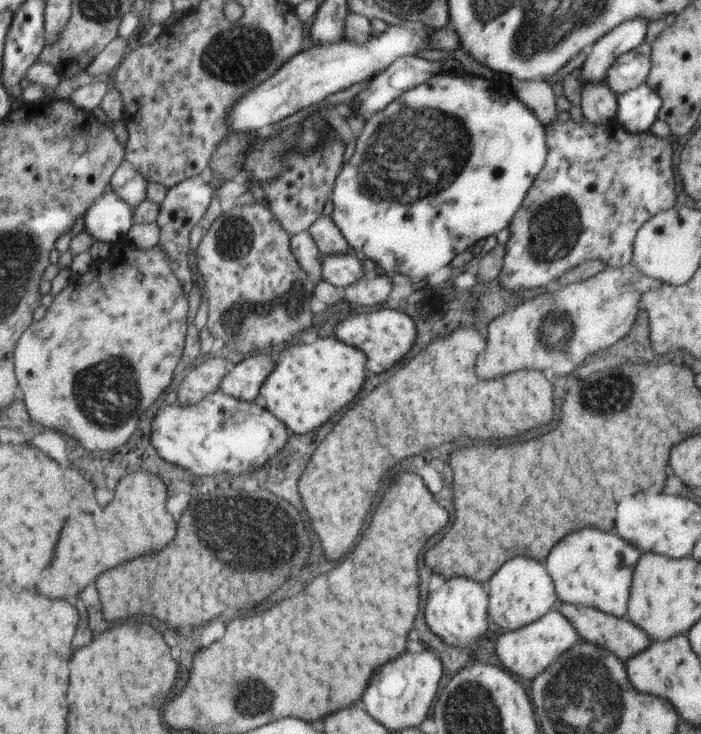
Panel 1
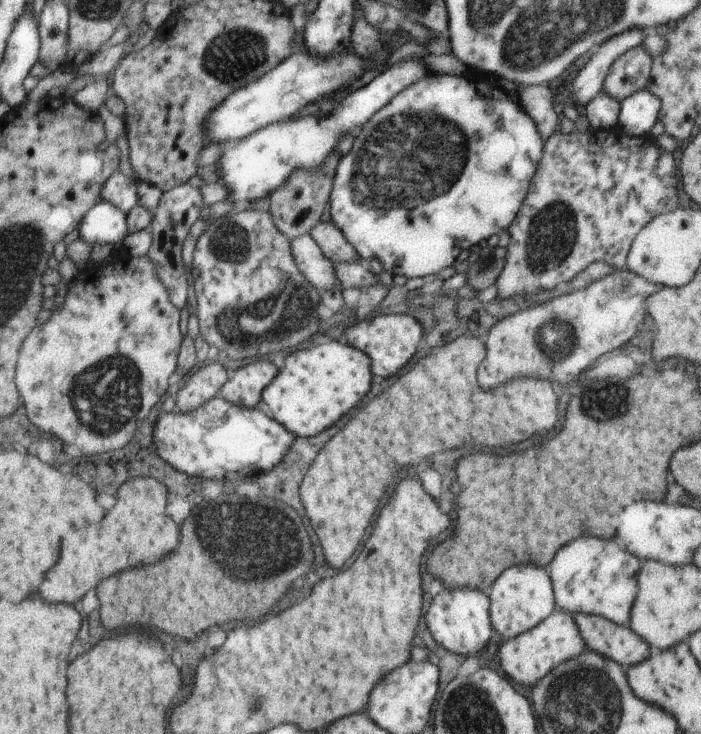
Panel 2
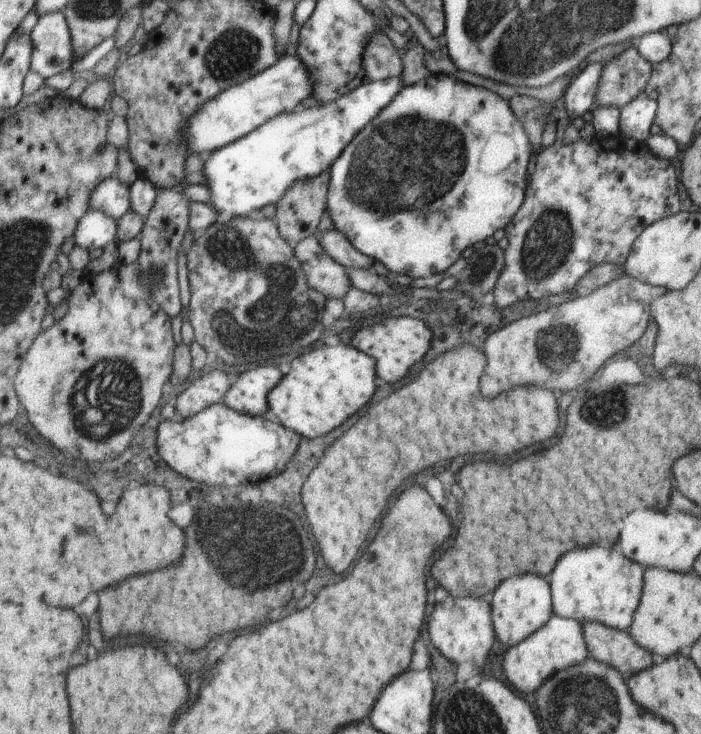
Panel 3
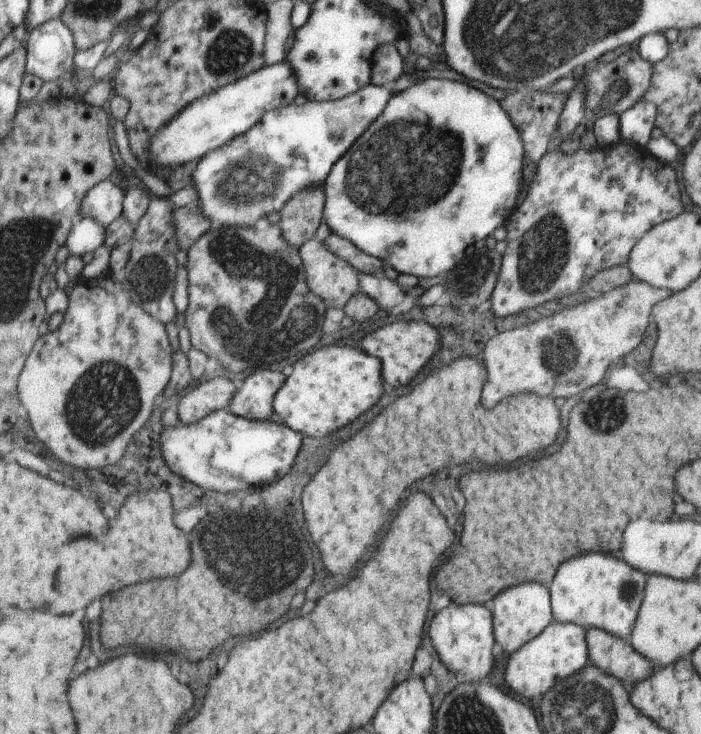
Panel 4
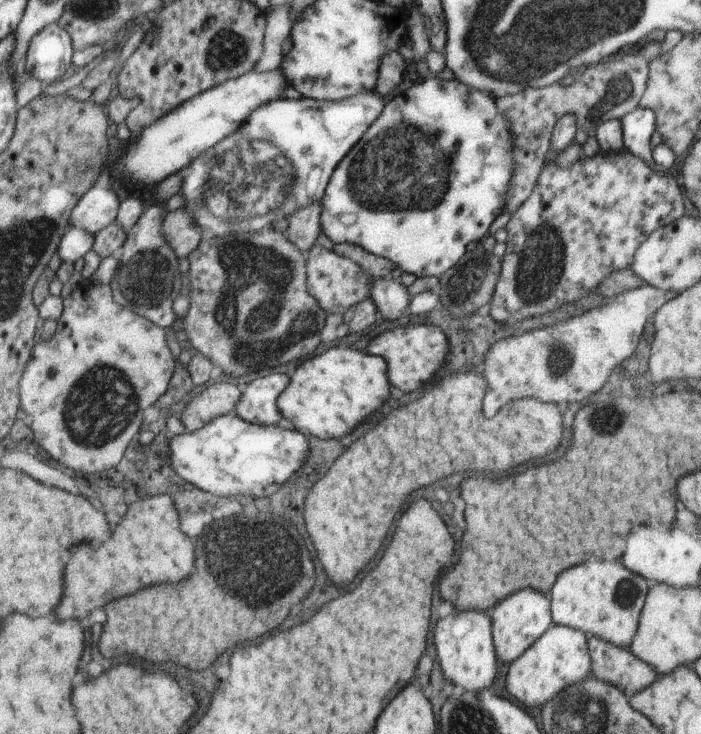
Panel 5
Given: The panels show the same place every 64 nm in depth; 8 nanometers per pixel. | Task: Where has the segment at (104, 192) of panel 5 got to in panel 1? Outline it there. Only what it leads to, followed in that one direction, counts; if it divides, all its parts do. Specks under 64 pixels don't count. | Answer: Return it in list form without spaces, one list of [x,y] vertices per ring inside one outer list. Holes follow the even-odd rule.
[[[123,162],[123,168],[113,172],[107,190],[115,194],[119,200],[123,200],[129,208],[135,208],[145,200],[145,186],[147,180],[139,172],[135,172],[129,162]]]

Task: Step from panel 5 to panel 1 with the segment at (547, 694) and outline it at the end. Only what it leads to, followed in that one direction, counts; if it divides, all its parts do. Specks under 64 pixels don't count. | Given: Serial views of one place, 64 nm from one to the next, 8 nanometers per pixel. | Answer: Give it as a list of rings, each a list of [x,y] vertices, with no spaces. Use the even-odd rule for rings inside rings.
[[[559,610],[547,612],[541,620],[533,622],[527,628],[519,628],[517,632],[501,634],[495,642],[495,652],[499,654],[499,662],[503,668],[519,676],[521,680],[531,680],[535,676],[541,676],[559,656],[563,656],[567,650],[571,650],[581,640],[577,628],[573,622],[569,622]]]

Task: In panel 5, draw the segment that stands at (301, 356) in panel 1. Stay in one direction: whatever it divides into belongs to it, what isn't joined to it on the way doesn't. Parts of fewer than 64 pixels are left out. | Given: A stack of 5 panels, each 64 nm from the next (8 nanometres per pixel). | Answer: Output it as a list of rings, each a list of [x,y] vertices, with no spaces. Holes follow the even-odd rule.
[[[329,348],[307,360],[291,374],[291,384],[277,400],[281,416],[291,420],[297,432],[315,438],[341,438],[389,400],[387,360],[353,348]]]

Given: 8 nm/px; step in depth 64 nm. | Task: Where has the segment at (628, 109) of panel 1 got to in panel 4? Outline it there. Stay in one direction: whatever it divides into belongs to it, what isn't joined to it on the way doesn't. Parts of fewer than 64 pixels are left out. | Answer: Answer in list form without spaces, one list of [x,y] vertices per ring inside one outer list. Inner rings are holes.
[[[639,100],[627,112],[619,114],[621,142],[627,146],[645,148],[645,144],[651,140],[649,134],[655,128],[655,118],[657,118],[657,106],[647,104],[643,100]]]

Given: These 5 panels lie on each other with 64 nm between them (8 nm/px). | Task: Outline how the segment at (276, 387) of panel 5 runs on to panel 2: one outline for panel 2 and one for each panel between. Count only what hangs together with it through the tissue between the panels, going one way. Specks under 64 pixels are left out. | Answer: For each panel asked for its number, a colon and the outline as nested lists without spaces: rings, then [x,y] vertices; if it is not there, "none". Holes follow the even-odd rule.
2: [[[259,358],[253,364],[233,372],[231,380],[223,386],[221,398],[235,406],[253,410],[261,400],[265,388],[277,378],[277,368],[263,360],[265,358]]]
3: [[[273,366],[253,368],[237,378],[237,382],[227,390],[225,406],[247,416],[263,416],[269,408],[269,394],[281,382],[281,372]]]
4: [[[261,370],[243,380],[241,388],[235,392],[229,412],[241,416],[251,422],[267,422],[273,410],[273,400],[279,388],[285,384],[285,376],[281,372]]]

